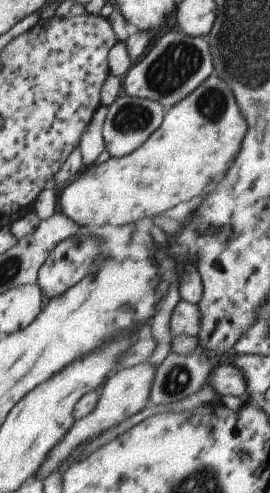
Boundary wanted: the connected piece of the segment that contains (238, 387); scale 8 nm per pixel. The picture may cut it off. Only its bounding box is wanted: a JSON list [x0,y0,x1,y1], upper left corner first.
[210,364,251,403]

